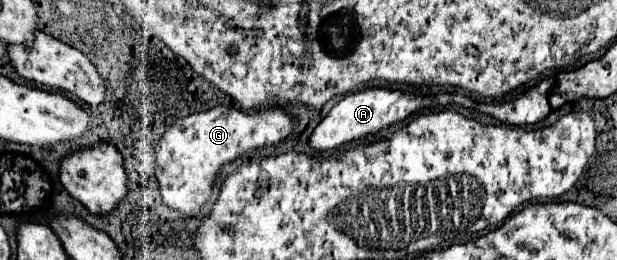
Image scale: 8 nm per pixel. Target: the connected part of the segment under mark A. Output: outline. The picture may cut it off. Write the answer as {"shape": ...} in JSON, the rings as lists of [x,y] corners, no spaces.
{"shape":[[[373,87],[363,89],[357,93],[345,95],[339,103],[331,107],[327,117],[317,125],[317,129],[311,135],[309,145],[313,149],[325,151],[325,149],[339,149],[341,145],[347,145],[359,137],[375,135],[381,129],[387,129],[393,123],[403,121],[407,115],[415,113],[423,105],[423,97],[399,91],[399,89],[387,89],[387,87]]]}

